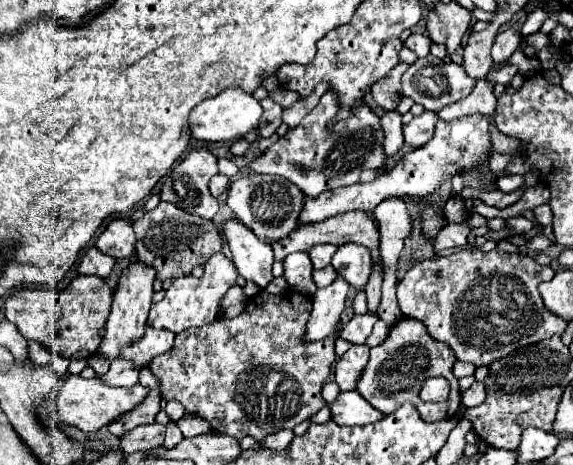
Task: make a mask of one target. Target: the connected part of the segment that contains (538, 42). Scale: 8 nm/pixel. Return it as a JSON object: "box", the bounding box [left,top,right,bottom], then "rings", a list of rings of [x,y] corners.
{"box":[526,31,551,53],"rings":[[[538,31],[526,38],[526,44],[533,45],[537,53],[539,53],[543,48],[551,44],[551,39],[549,35],[543,34],[540,31]]]}

